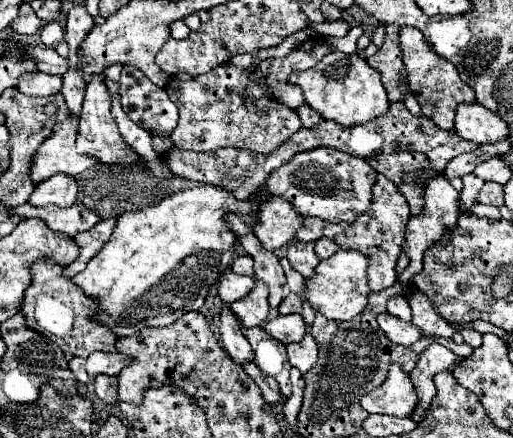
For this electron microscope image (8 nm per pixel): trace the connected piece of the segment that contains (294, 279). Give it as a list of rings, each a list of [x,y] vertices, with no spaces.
[[[281,257],[279,263],[281,263],[283,271],[285,271],[285,277],[287,277],[287,285],[289,285],[289,289],[291,289],[293,293],[297,293],[297,295],[303,299],[303,297],[305,297],[305,277],[301,277],[299,273],[295,273],[293,267],[289,265],[289,261],[287,261],[285,257]]]

